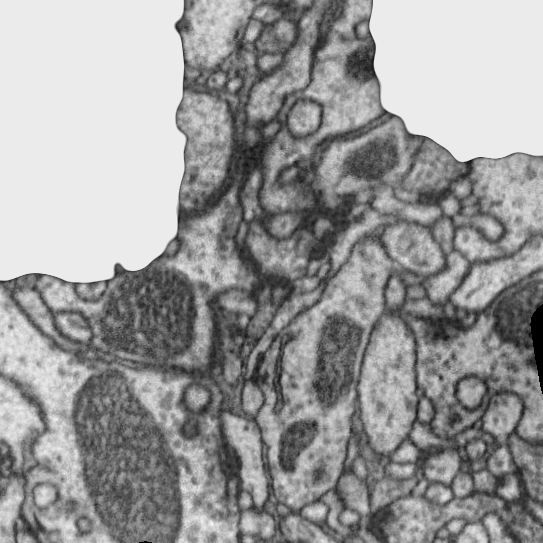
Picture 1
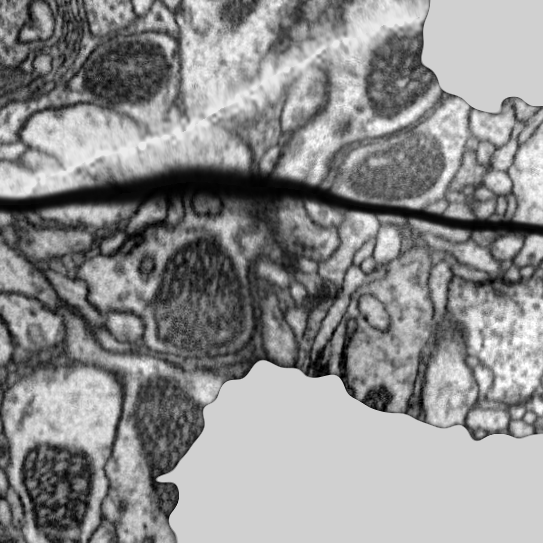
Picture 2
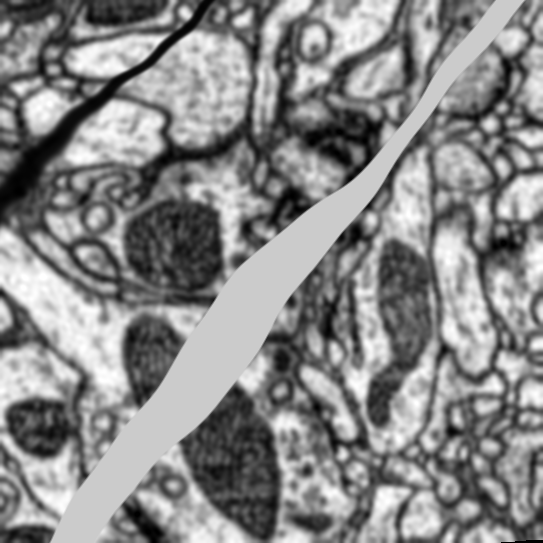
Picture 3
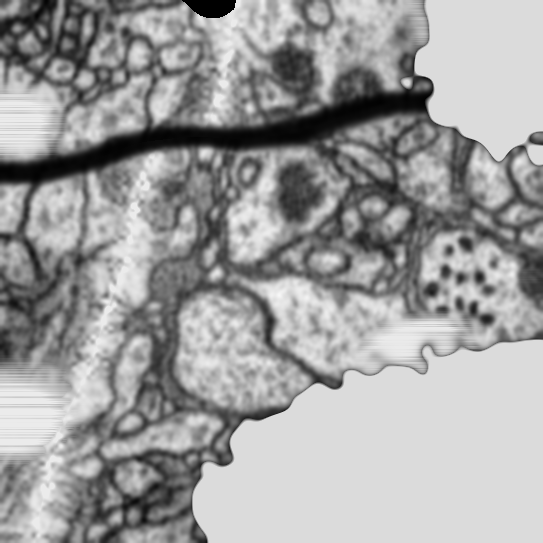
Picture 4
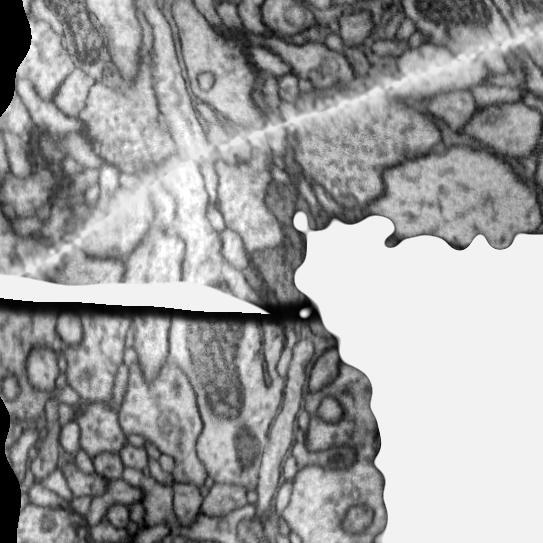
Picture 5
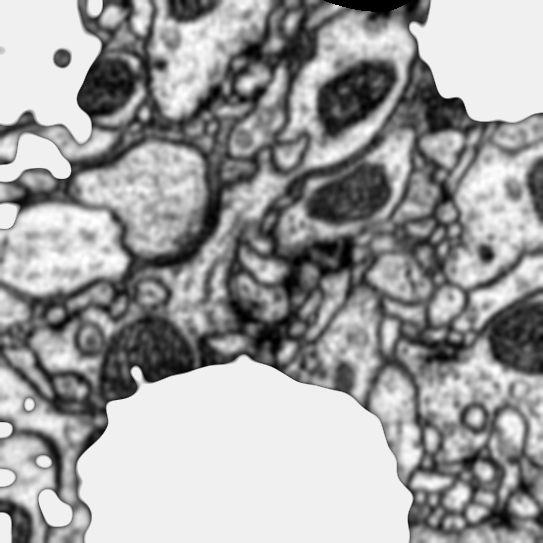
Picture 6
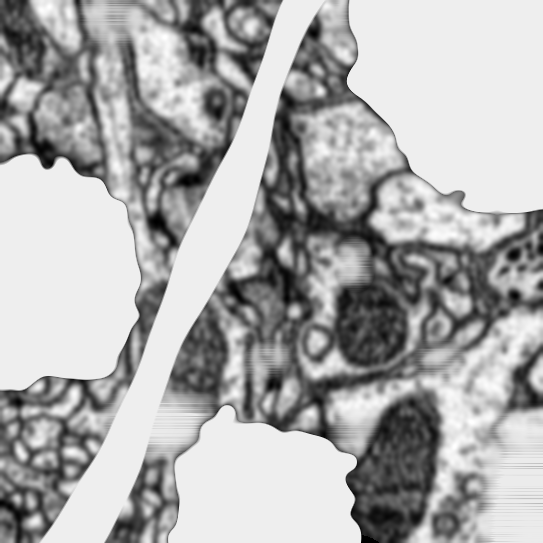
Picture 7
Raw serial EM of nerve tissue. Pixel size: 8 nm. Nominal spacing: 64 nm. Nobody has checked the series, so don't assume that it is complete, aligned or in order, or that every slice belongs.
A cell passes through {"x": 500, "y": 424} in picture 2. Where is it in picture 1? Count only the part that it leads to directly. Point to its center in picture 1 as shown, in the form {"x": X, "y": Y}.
{"x": 407, "y": 453}

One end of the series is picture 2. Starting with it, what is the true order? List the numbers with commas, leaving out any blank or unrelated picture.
2, 6, 1, 3, 7, 5, 4

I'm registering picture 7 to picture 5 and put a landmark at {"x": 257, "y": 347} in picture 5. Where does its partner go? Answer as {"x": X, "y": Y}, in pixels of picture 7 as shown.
{"x": 241, "y": 381}

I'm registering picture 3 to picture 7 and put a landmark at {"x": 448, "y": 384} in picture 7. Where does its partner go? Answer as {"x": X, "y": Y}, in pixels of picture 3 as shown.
{"x": 104, "y": 318}

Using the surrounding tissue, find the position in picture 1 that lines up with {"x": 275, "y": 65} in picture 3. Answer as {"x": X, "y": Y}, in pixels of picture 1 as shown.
{"x": 265, "y": 136}

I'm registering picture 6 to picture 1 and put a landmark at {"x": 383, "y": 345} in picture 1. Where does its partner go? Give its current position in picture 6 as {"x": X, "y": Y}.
{"x": 385, "y": 377}

